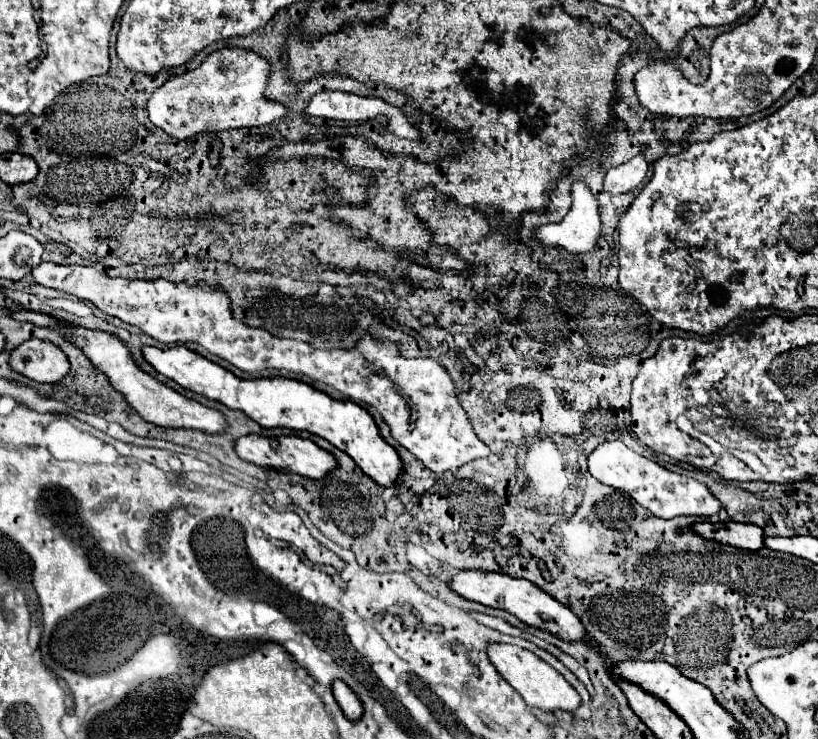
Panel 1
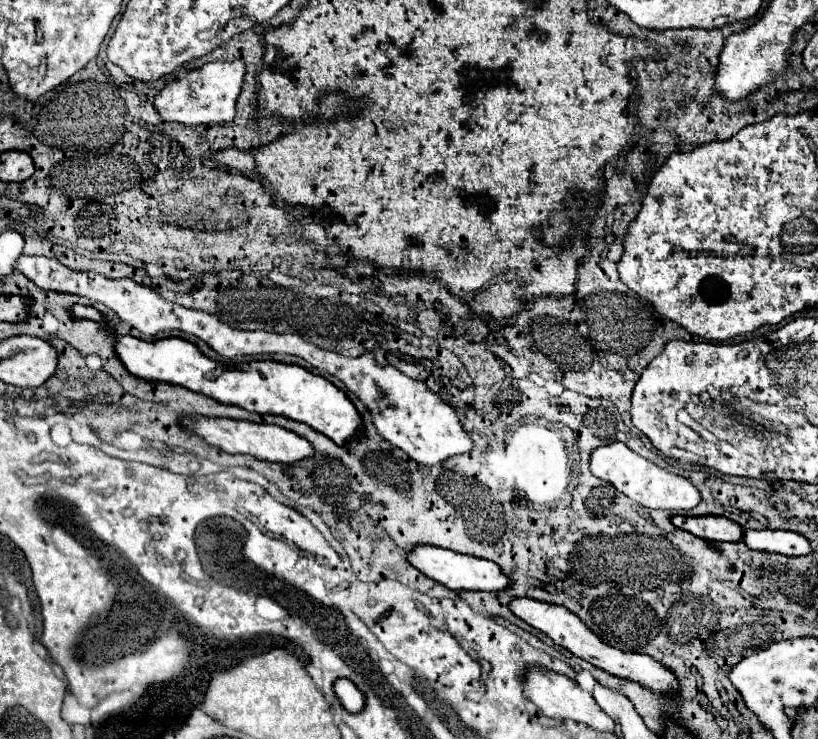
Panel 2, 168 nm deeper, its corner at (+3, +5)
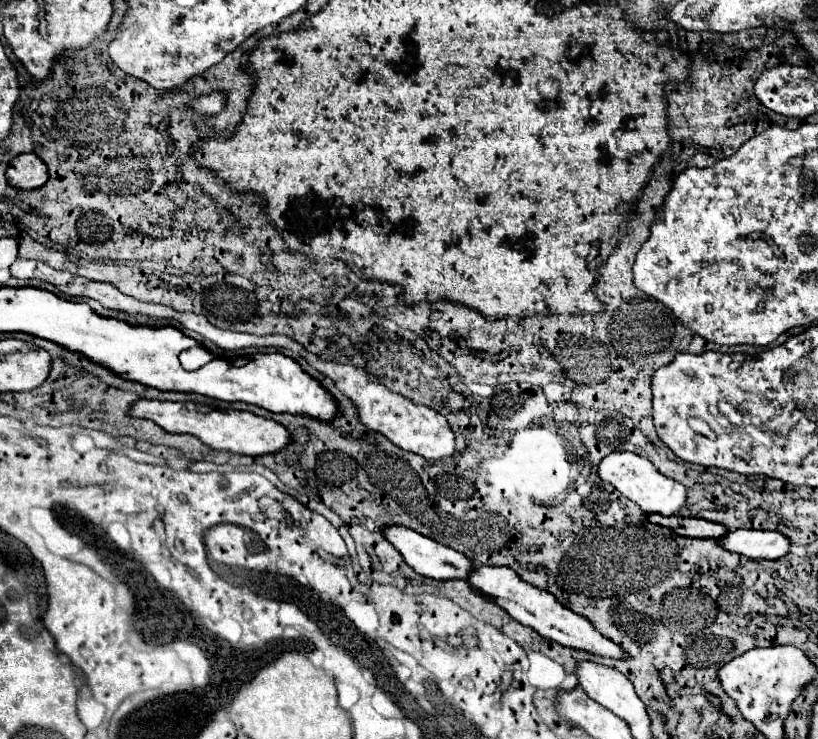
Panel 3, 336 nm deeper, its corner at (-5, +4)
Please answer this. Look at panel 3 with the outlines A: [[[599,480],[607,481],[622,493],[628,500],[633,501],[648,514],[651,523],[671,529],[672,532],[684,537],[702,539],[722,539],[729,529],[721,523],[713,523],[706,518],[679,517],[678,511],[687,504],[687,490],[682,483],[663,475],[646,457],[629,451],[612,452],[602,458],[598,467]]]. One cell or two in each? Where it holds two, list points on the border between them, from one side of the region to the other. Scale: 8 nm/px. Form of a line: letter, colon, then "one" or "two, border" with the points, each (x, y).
A: two, border (648, 514), (655, 512), (665, 515), (675, 514), (677, 516)

